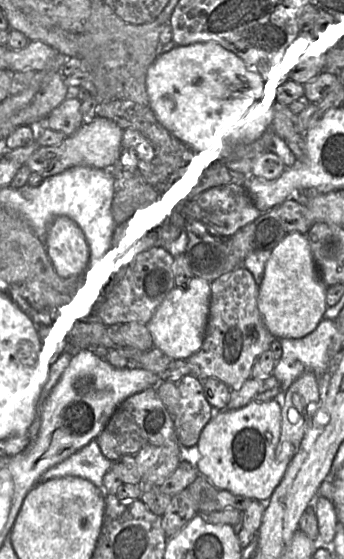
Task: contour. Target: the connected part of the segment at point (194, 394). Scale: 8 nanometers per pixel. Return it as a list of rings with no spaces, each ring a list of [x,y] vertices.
[[[183,376],[176,384],[180,392],[180,409],[174,417],[176,440],[182,448],[196,447],[215,409],[205,397],[202,380],[196,376]]]

